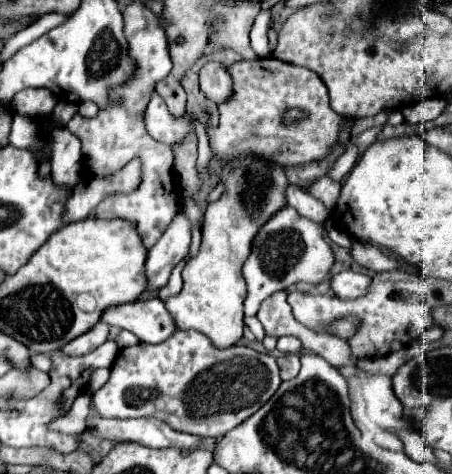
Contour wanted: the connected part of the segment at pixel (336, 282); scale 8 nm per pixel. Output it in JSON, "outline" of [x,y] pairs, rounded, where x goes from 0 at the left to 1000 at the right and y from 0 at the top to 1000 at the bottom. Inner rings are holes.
{"outline":[[[757,572],[730,589],[730,601],[752,631],[788,631],[814,618],[819,593],[823,593],[819,580],[788,572]]]}

